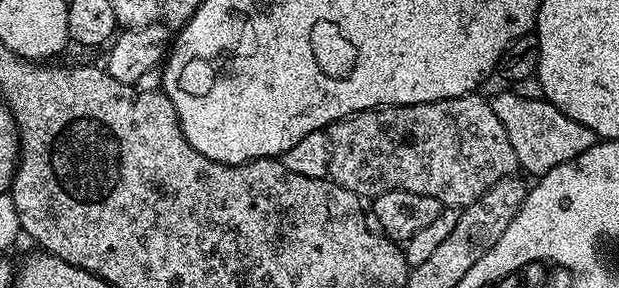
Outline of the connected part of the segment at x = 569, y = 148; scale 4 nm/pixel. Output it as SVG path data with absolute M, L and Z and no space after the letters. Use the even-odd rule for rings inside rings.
M511 89L501 91L491 99L495 109L495 117L503 121L503 129L507 129L507 137L511 141L511 149L515 149L517 166L523 172L530 171L533 177L546 175L555 165L563 165L579 153L587 153L599 140L597 134L587 125L579 125L579 121L571 121L567 113L563 113L548 99L531 101L527 97L519 97Z

